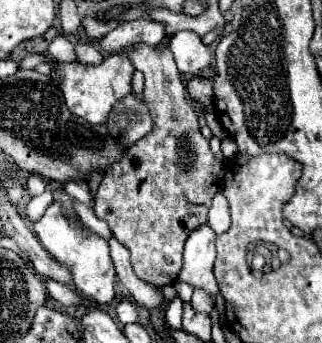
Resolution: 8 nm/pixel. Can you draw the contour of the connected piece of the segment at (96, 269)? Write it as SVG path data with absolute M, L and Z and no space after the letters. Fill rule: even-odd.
M51 203L47 207L47 211L43 213L43 217L33 223L33 229L35 229L41 245L49 251L49 255L71 269L73 283L85 297L93 299L101 307L109 305L115 299L113 261L109 257L109 245L105 239L101 239L101 235L91 233L85 225L77 227L77 225L69 223L69 219L65 219L65 213L61 211L59 203ZM73 231L83 231L83 241Z

